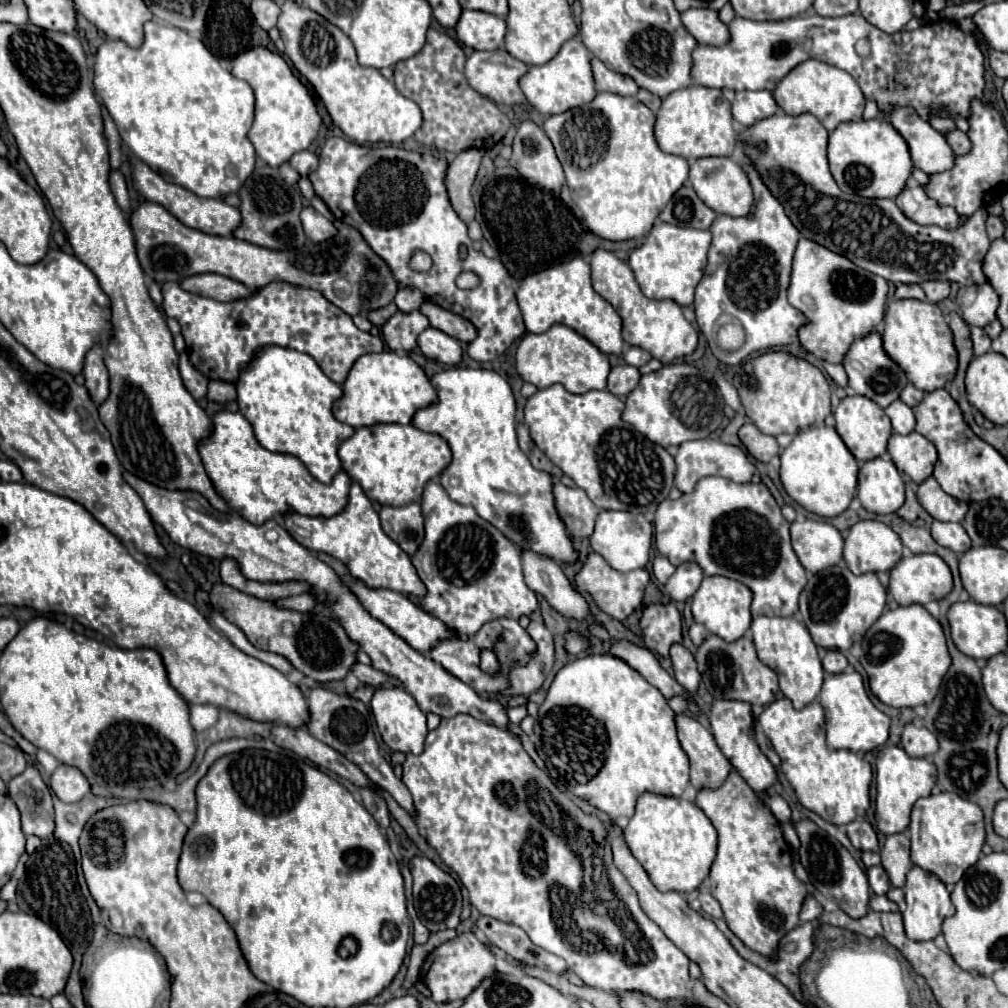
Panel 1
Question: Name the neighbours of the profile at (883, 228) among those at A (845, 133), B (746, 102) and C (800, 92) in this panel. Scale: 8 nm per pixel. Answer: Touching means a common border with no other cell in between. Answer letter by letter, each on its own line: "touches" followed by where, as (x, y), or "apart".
A: touches (838, 185)
B: touches (760, 119)
C: touches (804, 113)

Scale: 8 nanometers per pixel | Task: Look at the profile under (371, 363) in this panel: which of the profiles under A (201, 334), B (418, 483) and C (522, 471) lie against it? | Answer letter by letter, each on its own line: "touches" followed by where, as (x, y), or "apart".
A: touches (356, 361)
B: touches (383, 423)
C: touches (430, 403)

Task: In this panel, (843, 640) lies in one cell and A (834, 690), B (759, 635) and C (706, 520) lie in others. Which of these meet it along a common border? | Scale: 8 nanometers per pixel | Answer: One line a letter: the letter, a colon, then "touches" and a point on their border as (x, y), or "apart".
A: apart
B: touches (809, 633)
C: touches (800, 593)

